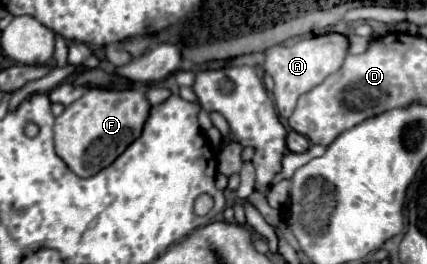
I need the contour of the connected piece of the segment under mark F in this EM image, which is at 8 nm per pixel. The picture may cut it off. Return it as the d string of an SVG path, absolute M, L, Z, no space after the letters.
M88 88L76 102L64 108L56 118L54 144L58 156L68 168L82 176L94 176L102 168L110 166L140 134L150 114L150 102L140 90L104 90Z

